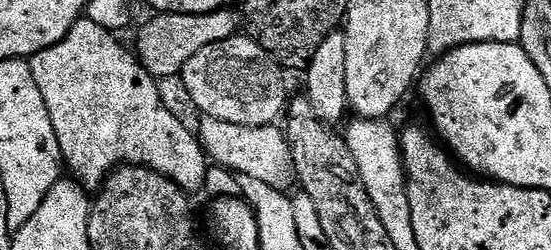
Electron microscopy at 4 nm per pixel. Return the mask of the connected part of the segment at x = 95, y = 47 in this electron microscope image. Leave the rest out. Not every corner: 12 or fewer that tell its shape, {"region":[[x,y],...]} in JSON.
{"region":[[111,31],[29,59],[67,171],[206,185],[208,155]]}

